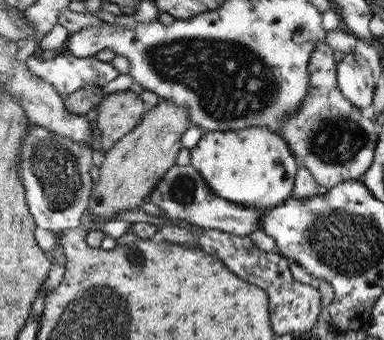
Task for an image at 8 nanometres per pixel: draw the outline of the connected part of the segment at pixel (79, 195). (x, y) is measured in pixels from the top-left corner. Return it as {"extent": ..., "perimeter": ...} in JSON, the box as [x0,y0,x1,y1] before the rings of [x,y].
{"extent":[18,123,94,238],"perimeter":[[[31,123],[30,126],[20,147],[18,176],[22,179],[29,213],[33,215],[36,227],[49,229],[58,238],[64,229],[81,226],[81,216],[88,209],[94,187],[94,181],[89,174],[93,164],[92,149],[85,144],[73,143],[69,137],[60,138],[51,131],[39,127],[40,125]]]}

